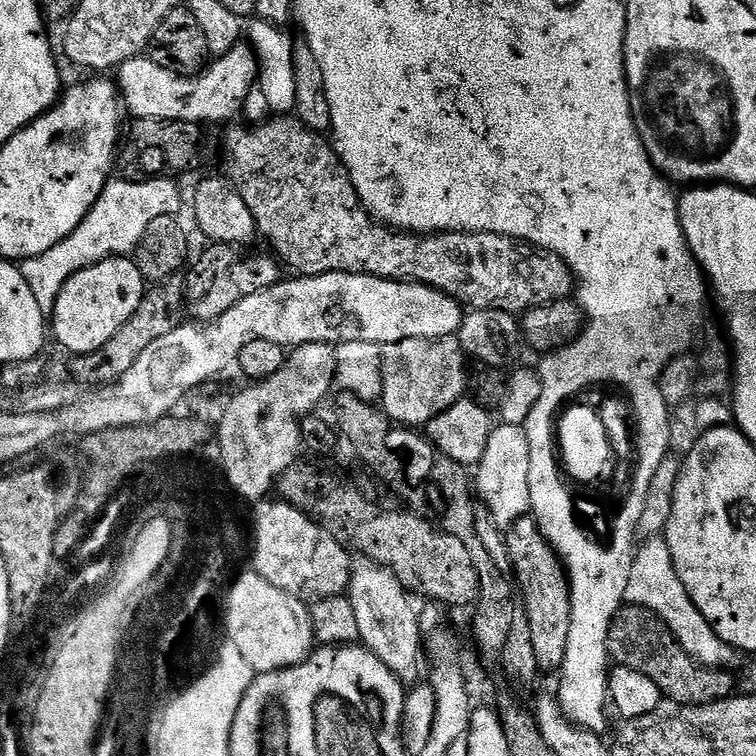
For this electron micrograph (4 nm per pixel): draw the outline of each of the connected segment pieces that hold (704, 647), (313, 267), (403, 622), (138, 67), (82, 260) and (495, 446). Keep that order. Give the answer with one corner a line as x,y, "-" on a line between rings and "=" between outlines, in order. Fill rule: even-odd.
662,538
645,539
640,545
632,557
630,578
626,582
625,601
628,604
637,604
640,608
649,608
672,631
682,650
686,650
686,654
690,654
690,658
697,664
717,670
727,669
728,663
738,656
737,649
722,642
722,638
714,634
710,622
702,618
698,606
694,606
694,602
686,594
674,570
674,562
670,558
670,546
=
273,115
265,124
257,128
232,128
228,137
224,140
224,156
228,159
228,172
231,183
237,189
242,190
244,201
252,210
252,217
256,219
256,227
259,235
265,236
273,244
275,255
285,265
293,268
293,273
302,276
321,276
327,272
349,272
359,276
377,276
387,280
411,280
418,284
425,284
444,292
455,298
462,306
472,310
489,308
490,310
502,310
513,314
523,314
530,308
537,308
543,304
553,304
555,300
571,297
574,292
574,277
572,271
565,266
563,260
559,260
552,252
537,250
533,245
525,244
523,240
517,240
510,236
494,234
493,232
437,232
435,234
413,234
402,232
395,228
387,227
375,220
364,211
364,205
356,197
354,186
349,181
344,164
336,155
335,147
327,139
321,138
317,133
311,132
295,115
=
360,556
351,563
346,597
352,604
363,647
399,677
401,683
415,683
419,679
419,654
420,650
422,652
424,634
420,630
419,613
410,602
407,589
401,586
392,572
=
241,42
225,56
213,59
199,76
179,76
141,54
120,65
118,75
123,107
127,111
129,108
135,119
177,120
207,126
232,120
239,114
258,80
258,56
247,43
=
172,178
146,182
109,179
84,221
67,238
58,242
58,246
46,250
46,254
23,261
19,265
20,273
26,278
30,290
34,290
34,298
38,298
38,306
43,312
51,313
56,307
58,294
71,276
83,268
109,260
111,256
135,253
142,234
146,234
146,226
150,226
154,218
176,216
180,208
180,192
176,189
176,183
=
497,425
487,442
486,452
476,465
476,486
481,498
484,500
487,513
501,528
507,528
520,516
525,515
530,508
529,498
529,474
534,470
533,449
529,446
529,440
525,434
523,425

